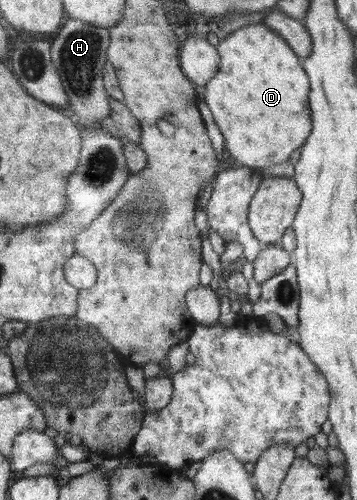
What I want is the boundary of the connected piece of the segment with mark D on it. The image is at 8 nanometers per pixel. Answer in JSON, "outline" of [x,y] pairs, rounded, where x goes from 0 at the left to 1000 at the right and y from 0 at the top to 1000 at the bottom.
{"outline":[[[731,44],[683,52],[627,76],[611,90],[622,112],[619,144],[574,172],[566,198],[580,208],[605,250],[625,260],[627,294],[678,330],[734,342],[754,332],[798,324],[826,296],[854,286],[871,260],[868,224],[860,208],[860,154],[838,132],[815,94],[782,64]]]}

